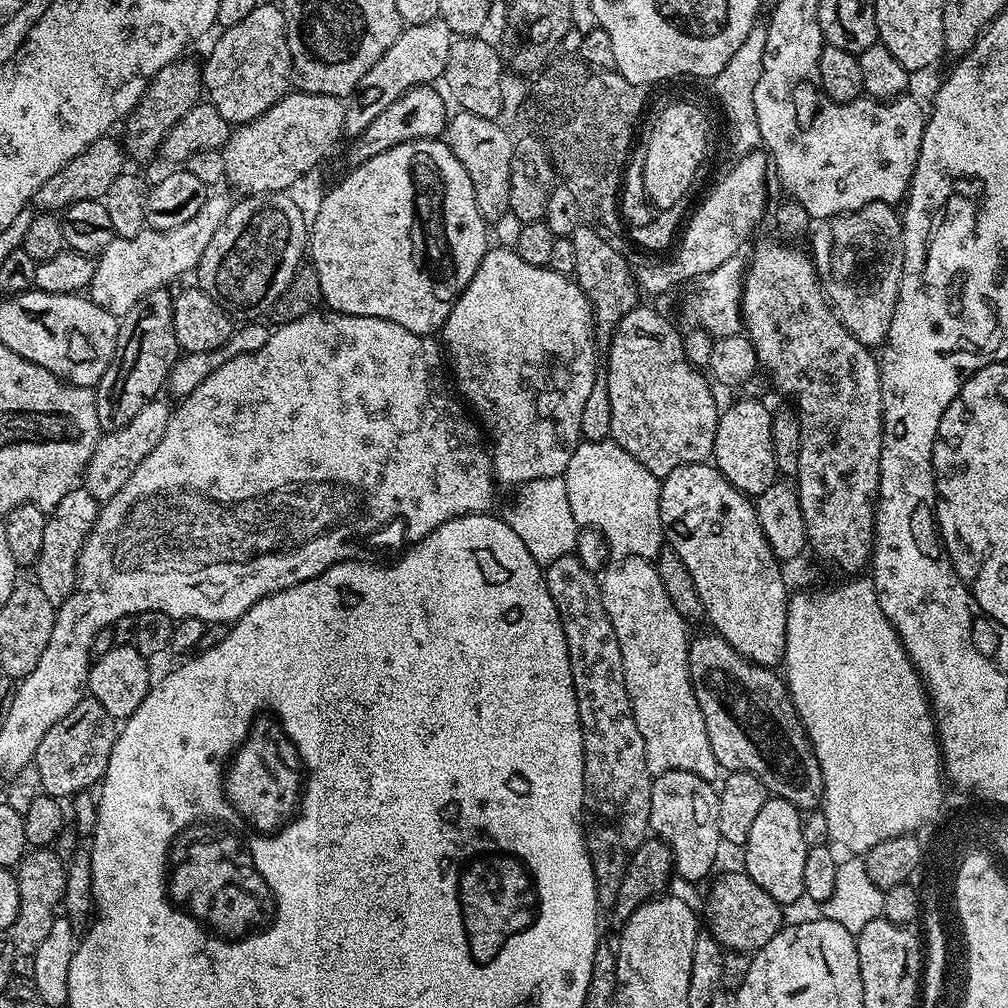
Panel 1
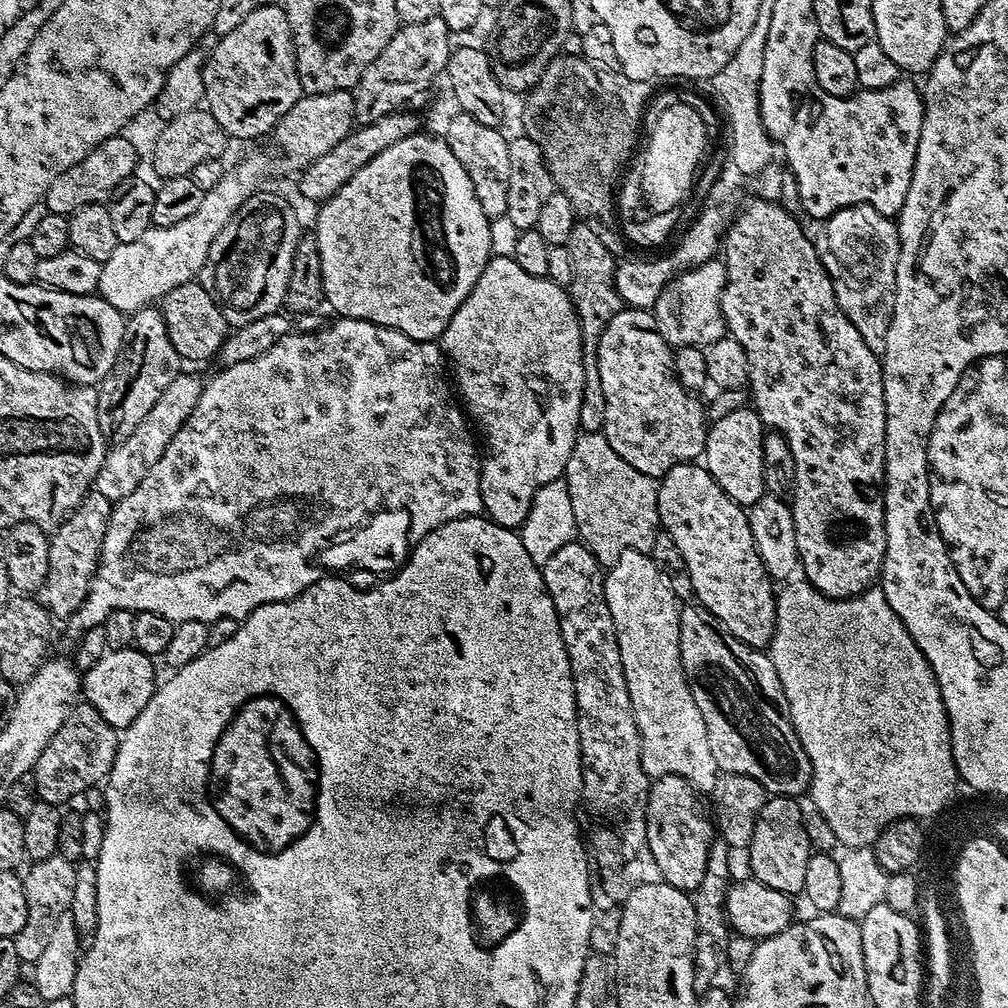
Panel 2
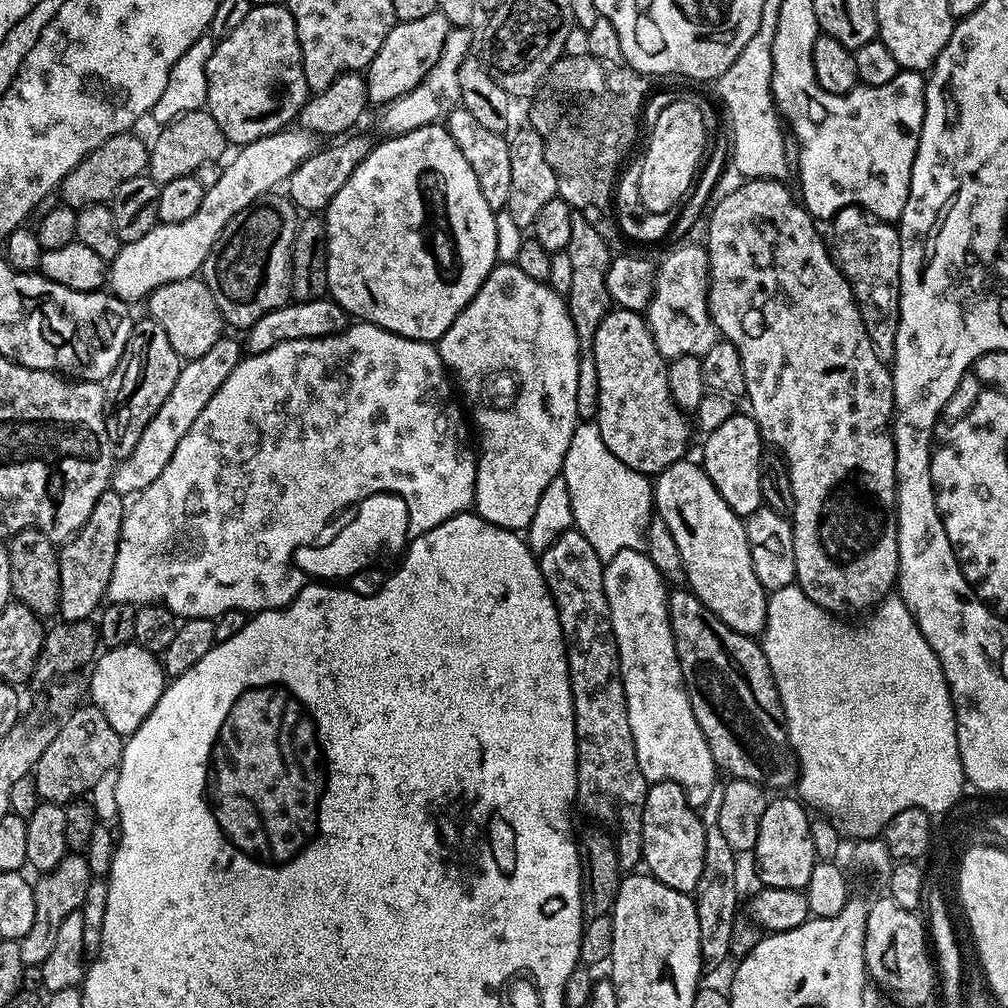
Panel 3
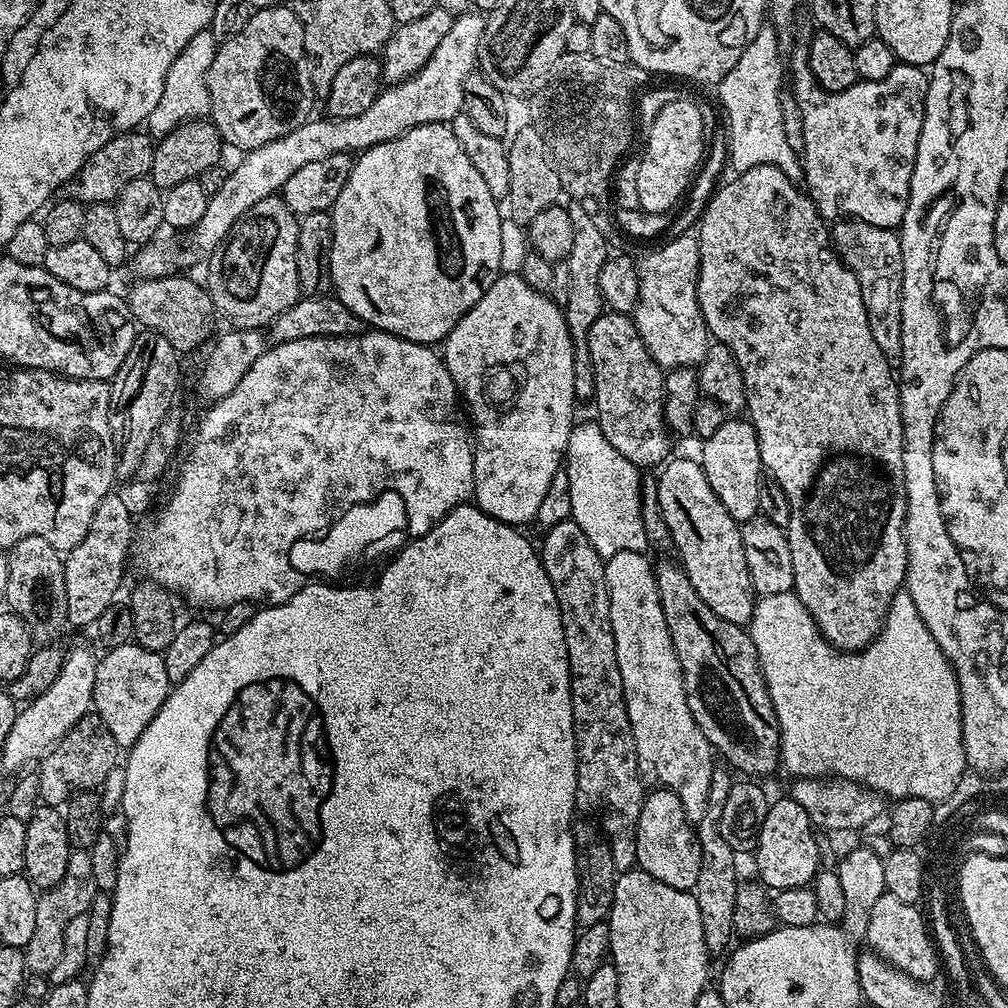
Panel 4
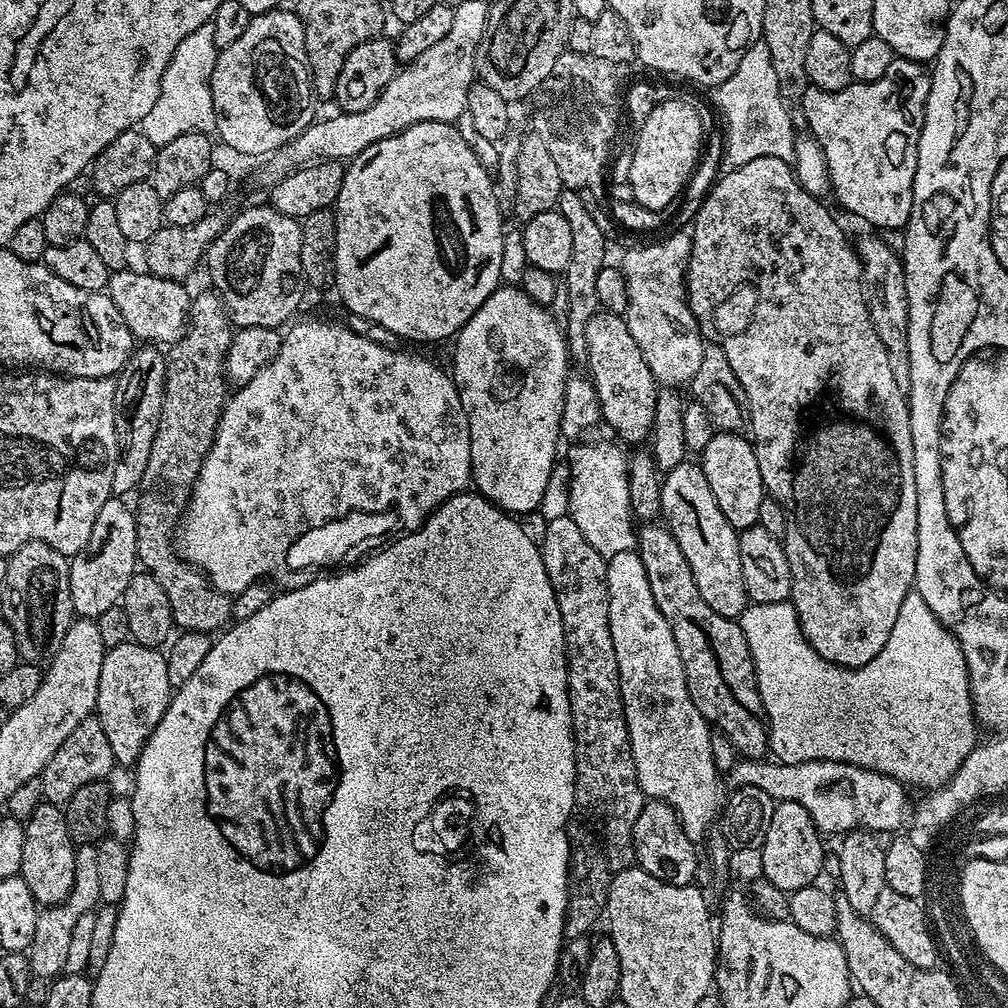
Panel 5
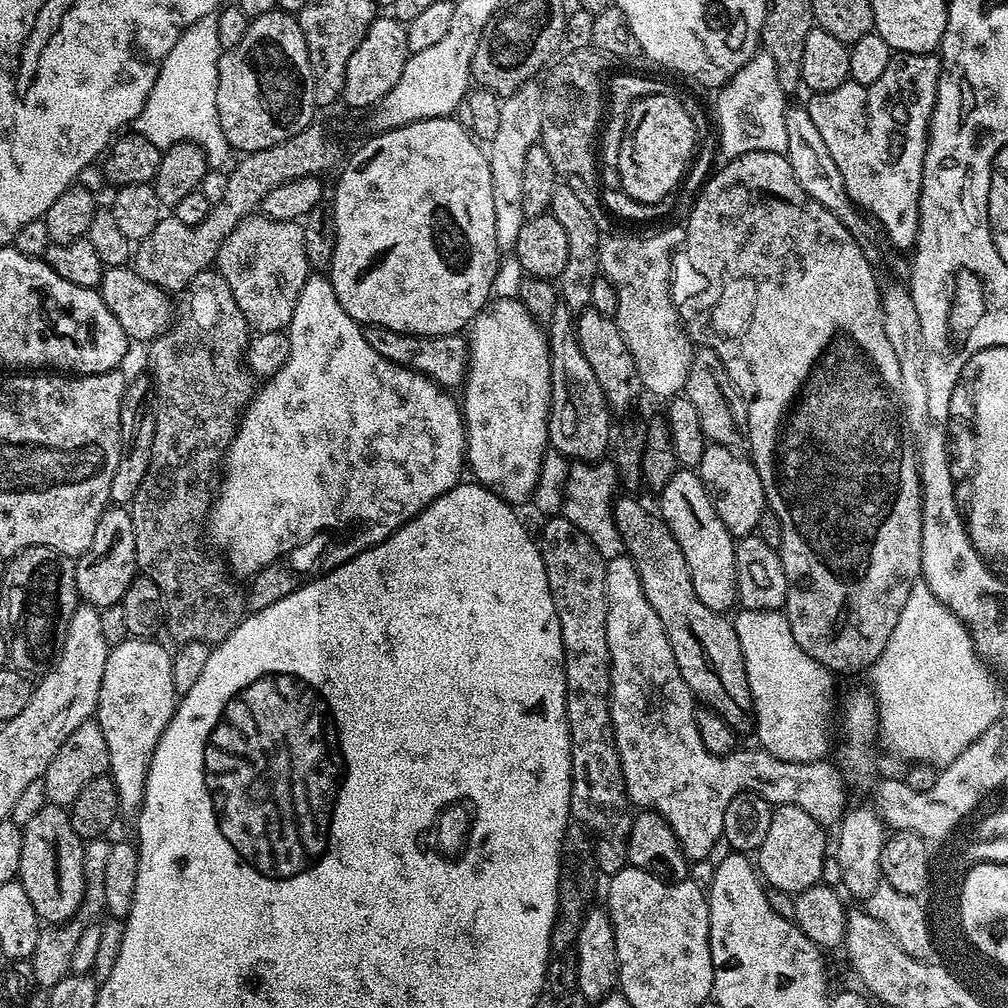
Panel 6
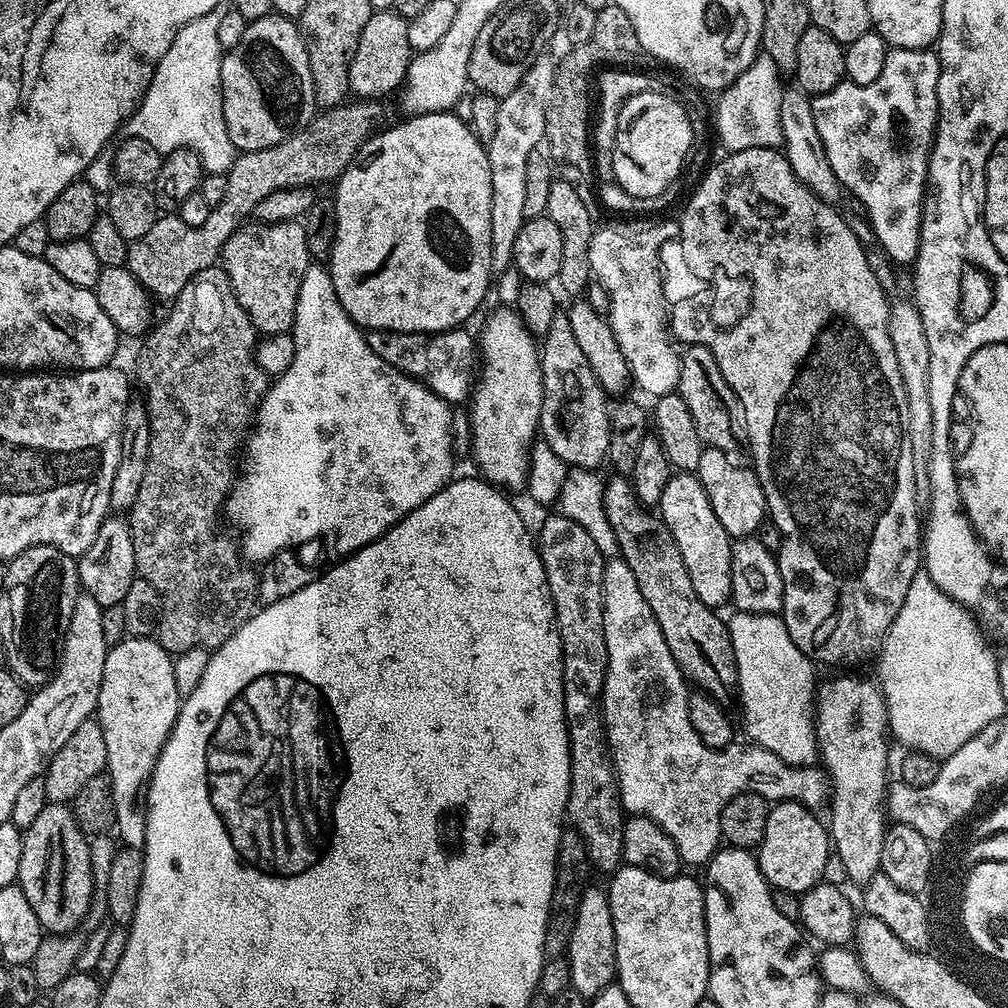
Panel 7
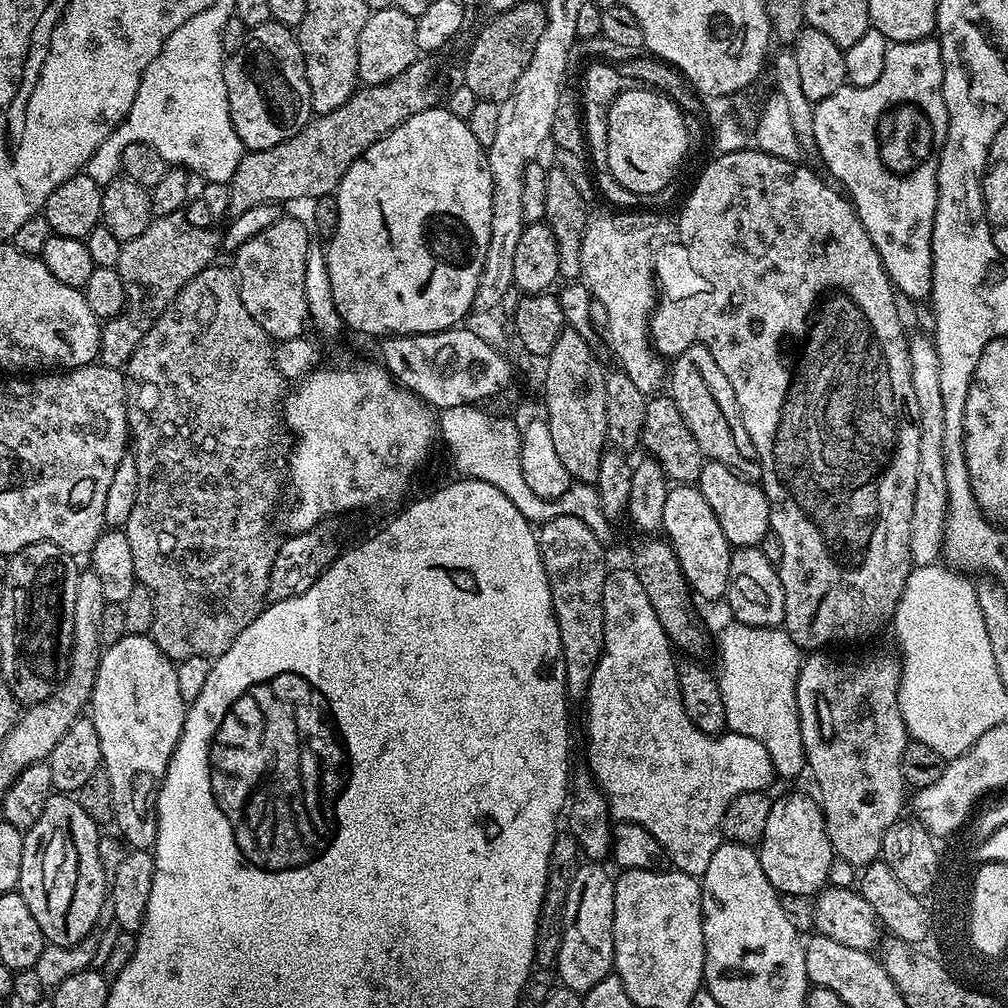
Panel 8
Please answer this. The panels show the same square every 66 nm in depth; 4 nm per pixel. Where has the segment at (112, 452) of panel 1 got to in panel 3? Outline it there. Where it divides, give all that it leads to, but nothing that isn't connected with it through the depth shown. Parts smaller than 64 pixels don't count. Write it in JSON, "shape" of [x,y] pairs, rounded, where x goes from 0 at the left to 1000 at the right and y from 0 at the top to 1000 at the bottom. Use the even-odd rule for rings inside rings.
{"shape":[[[219,333],[204,351],[200,351],[200,355],[192,355],[180,364],[177,379],[173,379],[173,387],[169,387],[169,395],[165,395],[165,399],[157,403],[157,411],[153,411],[153,415],[149,415],[149,419],[141,427],[137,442],[133,442],[133,446],[129,446],[129,450],[112,463],[110,487],[124,494],[138,490],[142,484],[149,482],[149,478],[153,478],[153,474],[157,474],[157,470],[161,470],[161,466],[165,466],[165,458],[169,458],[173,446],[177,446],[177,438],[181,438],[181,435],[185,435],[185,427],[192,423],[192,415],[200,411],[204,399],[212,395],[216,383],[220,383],[220,379],[228,375],[228,369],[240,355],[239,338],[237,341],[236,338],[229,337],[228,333]]]}

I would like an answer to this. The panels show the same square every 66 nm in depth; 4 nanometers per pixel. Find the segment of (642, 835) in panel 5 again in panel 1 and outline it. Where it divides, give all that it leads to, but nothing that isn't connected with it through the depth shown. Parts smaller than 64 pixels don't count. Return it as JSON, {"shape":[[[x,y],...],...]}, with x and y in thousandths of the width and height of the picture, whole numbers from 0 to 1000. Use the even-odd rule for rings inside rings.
{"shape":[[[665,764],[650,771],[645,780],[646,828],[655,833],[667,848],[672,870],[690,877],[707,868],[709,848],[714,835],[712,823],[713,785],[703,775],[685,768],[685,764]]]}

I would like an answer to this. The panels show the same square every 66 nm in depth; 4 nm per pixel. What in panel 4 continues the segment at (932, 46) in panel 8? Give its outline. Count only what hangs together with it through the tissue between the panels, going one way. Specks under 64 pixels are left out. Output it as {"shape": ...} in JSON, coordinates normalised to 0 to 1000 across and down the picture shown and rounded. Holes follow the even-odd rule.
{"shape":[[[801,47],[789,48],[785,49],[787,52],[784,90],[792,101],[796,117],[796,179],[802,193],[810,201],[810,206],[818,219],[844,216],[859,220],[863,224],[892,227],[901,203],[903,177],[917,120],[917,98],[921,92],[922,72],[916,66],[891,62],[887,69],[879,73],[879,77],[853,79],[834,91],[818,91],[812,85],[804,69]]]}

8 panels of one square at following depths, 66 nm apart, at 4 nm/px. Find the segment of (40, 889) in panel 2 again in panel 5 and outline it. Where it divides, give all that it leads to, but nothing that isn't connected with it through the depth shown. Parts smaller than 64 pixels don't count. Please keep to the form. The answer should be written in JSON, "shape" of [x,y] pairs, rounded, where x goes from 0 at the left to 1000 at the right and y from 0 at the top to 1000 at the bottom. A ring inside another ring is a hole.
{"shape":[[[80,837],[76,840],[73,879],[69,883],[69,887],[61,897],[45,900],[40,905],[38,919],[34,923],[34,935],[30,935],[26,945],[33,969],[40,971],[41,968],[45,974],[48,974],[63,964],[74,915],[80,911],[81,907],[94,905],[100,896],[98,889],[99,869],[96,868],[97,843],[95,840],[95,837]]]}

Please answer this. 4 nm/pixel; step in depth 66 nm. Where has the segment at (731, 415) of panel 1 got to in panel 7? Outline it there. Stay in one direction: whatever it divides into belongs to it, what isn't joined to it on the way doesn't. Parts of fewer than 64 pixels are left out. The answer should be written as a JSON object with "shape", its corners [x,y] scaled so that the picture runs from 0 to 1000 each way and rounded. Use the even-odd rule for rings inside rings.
{"shape":[[[699,443],[688,470],[700,486],[700,494],[704,494],[704,502],[708,502],[712,518],[716,518],[716,526],[720,526],[720,530],[727,534],[750,532],[754,520],[760,516],[762,499],[749,467],[745,463],[737,464],[726,456],[729,455],[723,449]]]}

